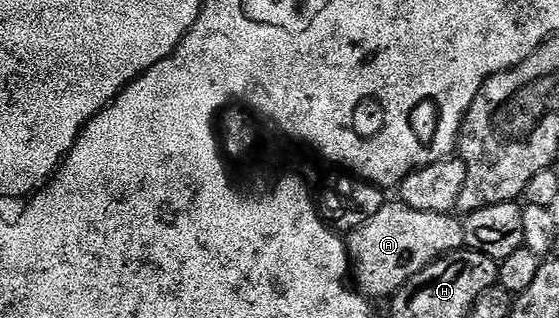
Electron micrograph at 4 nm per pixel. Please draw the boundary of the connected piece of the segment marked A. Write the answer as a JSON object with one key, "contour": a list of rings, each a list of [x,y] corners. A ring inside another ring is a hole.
{"contour":[[[394,200],[380,208],[368,224],[360,224],[360,228],[349,231],[348,249],[362,281],[361,293],[371,300],[393,299],[400,288],[407,286],[431,262],[463,249],[466,237],[462,222],[454,217],[453,213],[416,212],[416,208],[408,208]]]}

